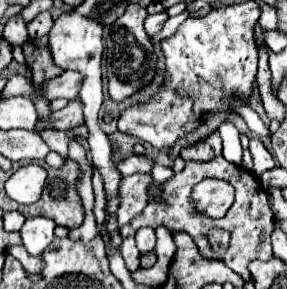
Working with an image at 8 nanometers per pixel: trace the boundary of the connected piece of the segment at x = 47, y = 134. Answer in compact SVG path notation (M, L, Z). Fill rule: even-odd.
M85 124L67 131L44 128L44 130L40 130L40 136L42 136L42 140L48 144L50 150L54 150L54 152L58 152L62 158L66 158L66 150L68 150L70 138L76 138L76 136L84 136L84 138L86 138L86 136L88 136L88 128Z

